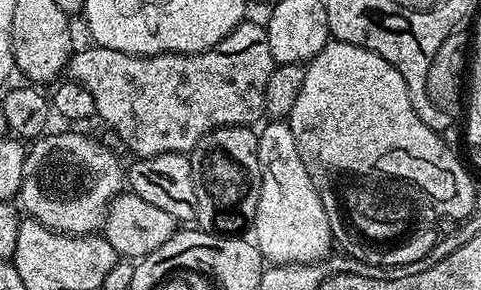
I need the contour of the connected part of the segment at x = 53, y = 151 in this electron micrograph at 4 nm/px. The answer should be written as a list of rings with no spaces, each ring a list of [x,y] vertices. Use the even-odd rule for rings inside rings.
[[[52,130],[31,141],[27,149],[18,204],[42,226],[70,236],[87,236],[103,229],[110,202],[125,188],[125,169],[106,145],[80,132]]]

